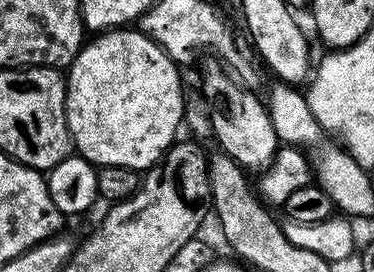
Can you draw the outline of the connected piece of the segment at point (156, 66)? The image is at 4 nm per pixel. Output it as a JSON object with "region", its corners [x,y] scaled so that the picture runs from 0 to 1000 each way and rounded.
{"region":[[[366,107],[278,110],[243,140],[225,154],[219,180],[206,195],[206,210],[174,261],[179,294],[179,471],[190,482],[198,551],[219,570],[225,585],[235,585],[241,599],[254,603],[257,618],[318,610],[348,614],[369,636],[390,632],[447,566],[447,551],[471,522],[473,500],[468,493],[476,489],[479,474],[484,482],[484,456],[492,449],[495,346],[489,349],[489,290],[479,279],[481,235],[465,232],[404,140],[377,125]]]}

